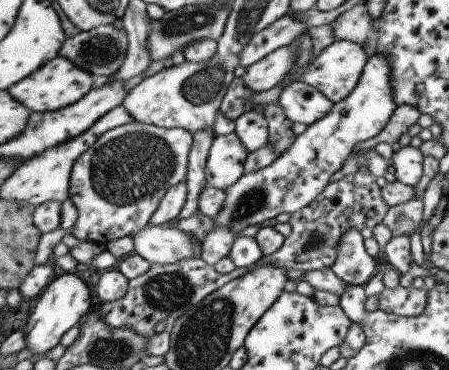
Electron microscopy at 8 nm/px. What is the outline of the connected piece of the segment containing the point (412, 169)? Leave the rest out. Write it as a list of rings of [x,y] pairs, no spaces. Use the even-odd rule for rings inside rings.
[[[412,142],[393,155],[396,181],[414,187],[424,177],[424,152],[419,143]]]

